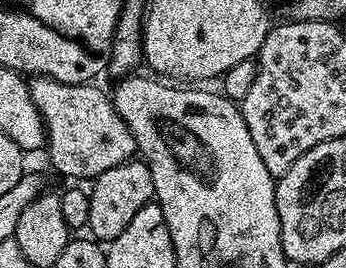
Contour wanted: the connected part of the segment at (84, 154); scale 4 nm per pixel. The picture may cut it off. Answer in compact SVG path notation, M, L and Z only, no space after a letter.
M34 76L32 80L28 82L29 94L31 99L35 103L35 107L39 111L42 121L45 122L45 135L47 138L47 154L49 153L49 161L62 173L65 177L86 177L86 179L92 179L103 175L103 171L111 171L111 167L119 167L125 161L130 160L137 153L137 144L129 127L124 119L119 115L119 111L113 106L112 96L108 92L105 93L101 89L96 89L96 84L86 83L83 85L68 85L67 83L59 83L55 79L50 77L38 77Z

